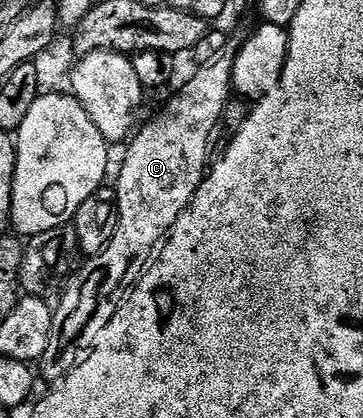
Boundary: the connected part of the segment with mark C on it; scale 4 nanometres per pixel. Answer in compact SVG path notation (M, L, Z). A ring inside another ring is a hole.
M221 57L201 66L200 72L145 127L143 124L127 144L128 152L114 183L119 211L116 232L103 251L84 261L88 263L81 262L63 284L60 304L55 304L52 312L50 345L46 345L46 353L38 360L39 378L41 375L44 379L59 381L72 370L78 359L72 350L80 334L95 319L107 321L120 308L125 295L149 266L158 244L196 196L210 167L208 142L216 127L218 131L221 126L224 104L234 91L232 62L231 58Z

